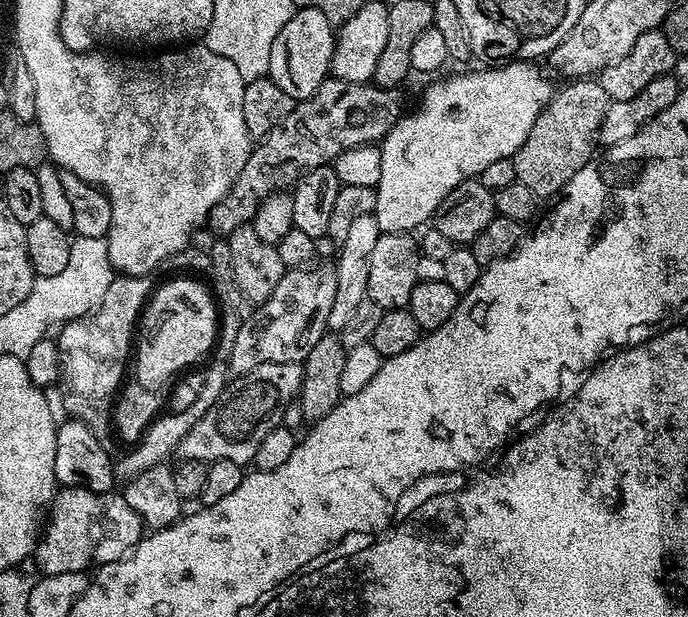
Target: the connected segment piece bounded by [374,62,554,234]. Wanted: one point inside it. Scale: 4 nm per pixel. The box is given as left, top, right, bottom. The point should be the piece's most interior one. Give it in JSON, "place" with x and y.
{"place":[464,122]}

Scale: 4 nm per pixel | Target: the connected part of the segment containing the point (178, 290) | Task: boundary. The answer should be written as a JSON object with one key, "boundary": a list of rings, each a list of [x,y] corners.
{"boundary":[[[176,279],[180,280],[168,280],[153,291],[138,321],[138,335],[134,340],[134,380],[147,388],[159,389],[160,384],[166,383],[175,372],[199,365],[213,351],[218,340],[217,301],[213,293],[208,293],[199,279]]]}

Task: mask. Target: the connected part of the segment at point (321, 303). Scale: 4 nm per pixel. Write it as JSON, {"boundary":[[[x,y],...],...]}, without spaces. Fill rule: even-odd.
{"boundary":[[[335,267],[290,268],[274,286],[274,294],[255,309],[252,320],[245,319],[232,343],[228,370],[233,377],[245,376],[263,364],[300,364],[326,335],[325,324],[334,305]]]}

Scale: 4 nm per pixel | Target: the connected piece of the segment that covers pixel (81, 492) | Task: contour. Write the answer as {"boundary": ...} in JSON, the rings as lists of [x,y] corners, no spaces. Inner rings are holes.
{"boundary":[[[83,486],[61,487],[46,516],[42,535],[36,542],[34,561],[43,575],[84,572],[93,566],[123,560],[133,546],[140,543],[146,525],[138,513],[130,510],[123,495],[112,490]]]}

